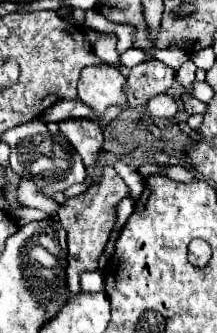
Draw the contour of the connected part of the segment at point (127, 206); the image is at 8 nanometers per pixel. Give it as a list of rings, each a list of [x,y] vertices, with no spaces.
[[[128,196],[128,198],[124,198],[124,200],[120,202],[120,206],[118,206],[118,222],[116,222],[114,230],[116,230],[116,228],[122,228],[122,226],[126,224],[126,220],[128,220],[130,214],[132,214],[132,210],[134,210],[134,200]]]

